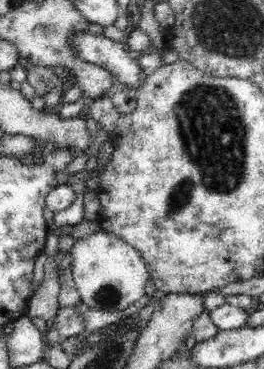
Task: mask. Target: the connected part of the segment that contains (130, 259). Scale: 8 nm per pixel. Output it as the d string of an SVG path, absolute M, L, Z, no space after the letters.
M101 229L76 240L69 252L73 282L80 300L88 307L102 312L123 310L144 297L144 288L149 277L147 265L138 250L118 236Z

